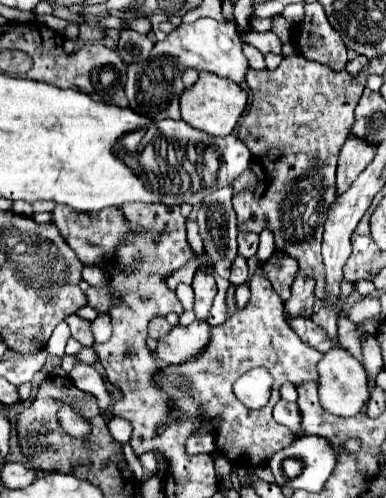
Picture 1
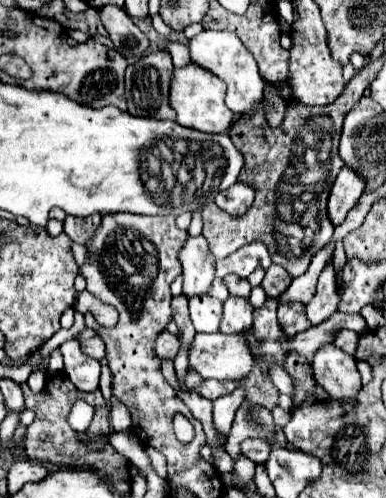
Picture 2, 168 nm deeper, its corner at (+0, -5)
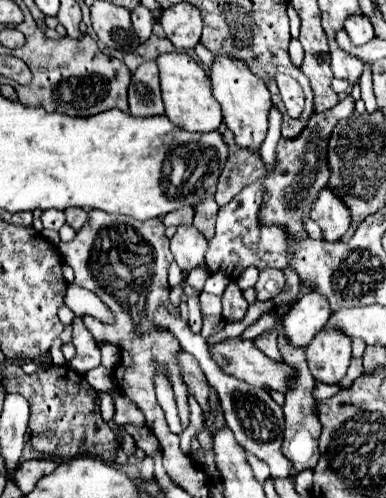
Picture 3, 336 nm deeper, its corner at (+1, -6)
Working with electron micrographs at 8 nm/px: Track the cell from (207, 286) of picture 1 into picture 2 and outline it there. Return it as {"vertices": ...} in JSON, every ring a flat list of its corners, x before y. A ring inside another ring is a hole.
{"vertices":[[189,237,179,259,183,265,183,295,187,299,207,295,215,279,215,259,207,249,207,241,203,237]]}

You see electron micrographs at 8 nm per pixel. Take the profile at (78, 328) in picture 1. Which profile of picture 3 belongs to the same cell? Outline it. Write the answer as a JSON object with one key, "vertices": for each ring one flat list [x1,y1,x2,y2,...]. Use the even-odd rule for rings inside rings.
{"vertices":[[72,316,72,344,76,348,76,356,70,360,70,366,78,370,80,374,86,374,88,370,100,366,100,350,92,338,92,334,84,328,82,318]]}

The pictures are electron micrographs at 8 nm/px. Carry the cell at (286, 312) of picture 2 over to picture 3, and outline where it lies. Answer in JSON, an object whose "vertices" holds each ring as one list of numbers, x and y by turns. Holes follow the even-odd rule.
{"vertices":[[284,332,278,336,278,346,282,352,284,362,296,366,296,382,294,388,286,392,286,404,284,404,284,418,286,418,286,432,284,432,284,442,282,442,282,454,292,462,292,478,298,476,304,470,312,470,316,466,316,460,320,456,318,450,318,436,320,436,320,420,316,416,316,400,312,398,312,388,314,388,314,378,308,372,306,366,306,354,304,348,294,348,288,344,284,338]]}

